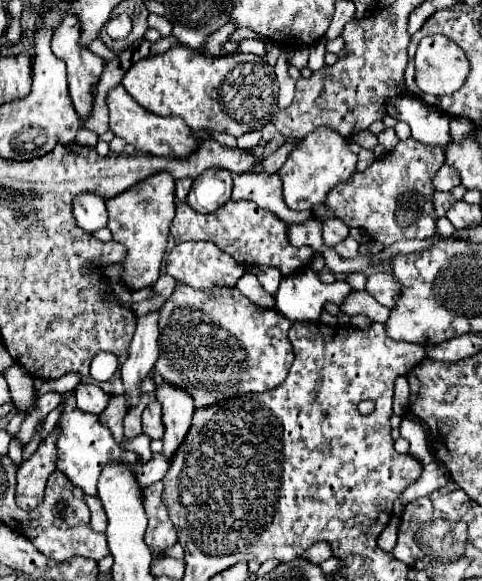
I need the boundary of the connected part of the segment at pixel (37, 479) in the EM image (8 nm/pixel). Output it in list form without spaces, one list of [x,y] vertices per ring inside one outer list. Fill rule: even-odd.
[[[58,426],[46,436],[46,440],[38,446],[38,450],[22,462],[18,470],[18,486],[16,486],[16,504],[22,510],[32,510],[42,502],[44,488],[48,476],[56,470],[56,440]]]

